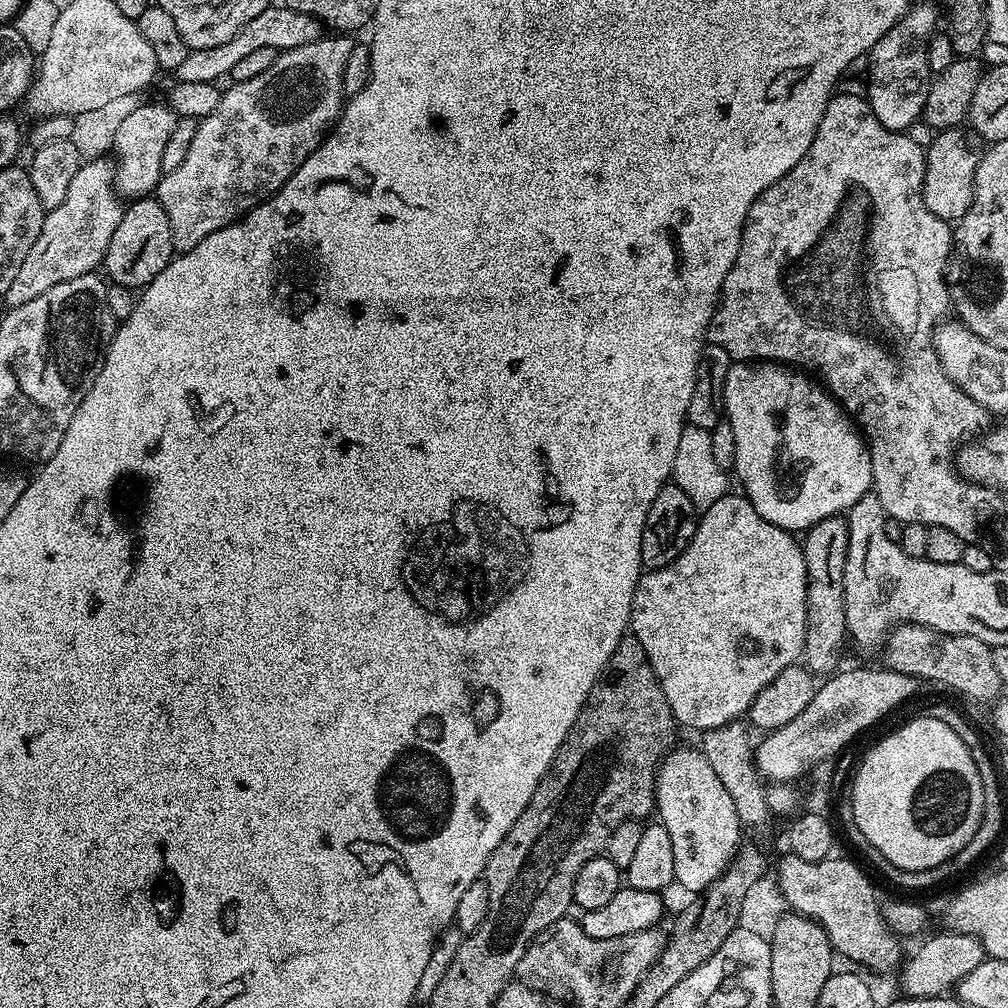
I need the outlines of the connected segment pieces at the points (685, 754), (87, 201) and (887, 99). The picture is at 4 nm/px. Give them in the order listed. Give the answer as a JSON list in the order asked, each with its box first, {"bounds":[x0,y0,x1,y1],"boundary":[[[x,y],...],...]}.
[{"bounds":[656,747,742,893],"boundary":[[[673,747],[661,760],[656,773],[656,807],[659,823],[666,826],[674,846],[675,883],[688,892],[703,893],[728,868],[742,843],[742,825],[734,802],[714,774],[703,751]]]},{"bounds":[2,158,123,306],"boundary":[[[99,158],[81,163],[78,174],[70,181],[66,198],[62,198],[62,206],[45,215],[38,242],[30,246],[30,254],[26,254],[26,262],[22,262],[14,282],[10,282],[10,290],[2,293],[5,305],[26,306],[26,302],[34,302],[38,294],[46,294],[58,282],[95,273],[103,265],[106,246],[110,246],[110,237],[118,230],[123,213],[121,197],[114,187],[113,161]]]},{"bounds":[867,4,936,132],"boundary":[[[916,4],[905,11],[893,28],[878,38],[874,51],[867,57],[868,105],[874,110],[878,122],[895,132],[905,131],[924,115],[924,93],[934,79],[928,61],[928,47],[934,35],[936,8],[932,4]]]}]

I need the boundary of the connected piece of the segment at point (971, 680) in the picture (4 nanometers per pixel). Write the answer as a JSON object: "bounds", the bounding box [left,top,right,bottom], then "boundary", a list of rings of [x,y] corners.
{"bounds":[884,624,1002,702],"boundary":[[[897,624],[887,633],[884,648],[886,667],[920,680],[945,684],[972,700],[992,702],[1001,695],[1002,685],[994,671],[992,648],[973,636],[955,636],[921,624]]]}

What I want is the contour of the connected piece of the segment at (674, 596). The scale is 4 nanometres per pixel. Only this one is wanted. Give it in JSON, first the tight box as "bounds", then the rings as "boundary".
{"bounds":[630,494,807,730],"boundary":[[[727,494],[705,509],[684,553],[673,564],[641,575],[634,590],[630,632],[646,650],[677,725],[707,730],[741,719],[765,686],[801,659],[807,585],[801,541],[787,528],[766,522],[743,494]]]}

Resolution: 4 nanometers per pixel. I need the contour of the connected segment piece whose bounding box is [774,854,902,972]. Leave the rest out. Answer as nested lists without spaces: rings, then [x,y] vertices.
[[[784,854],[776,872],[774,868],[774,876],[787,907],[801,916],[818,921],[826,930],[833,949],[839,955],[841,952],[846,959],[861,964],[856,965],[861,969],[873,968],[876,972],[888,972],[892,967],[895,969],[902,960],[901,941],[884,923],[875,886],[854,861],[836,859],[806,862],[806,858]]]

